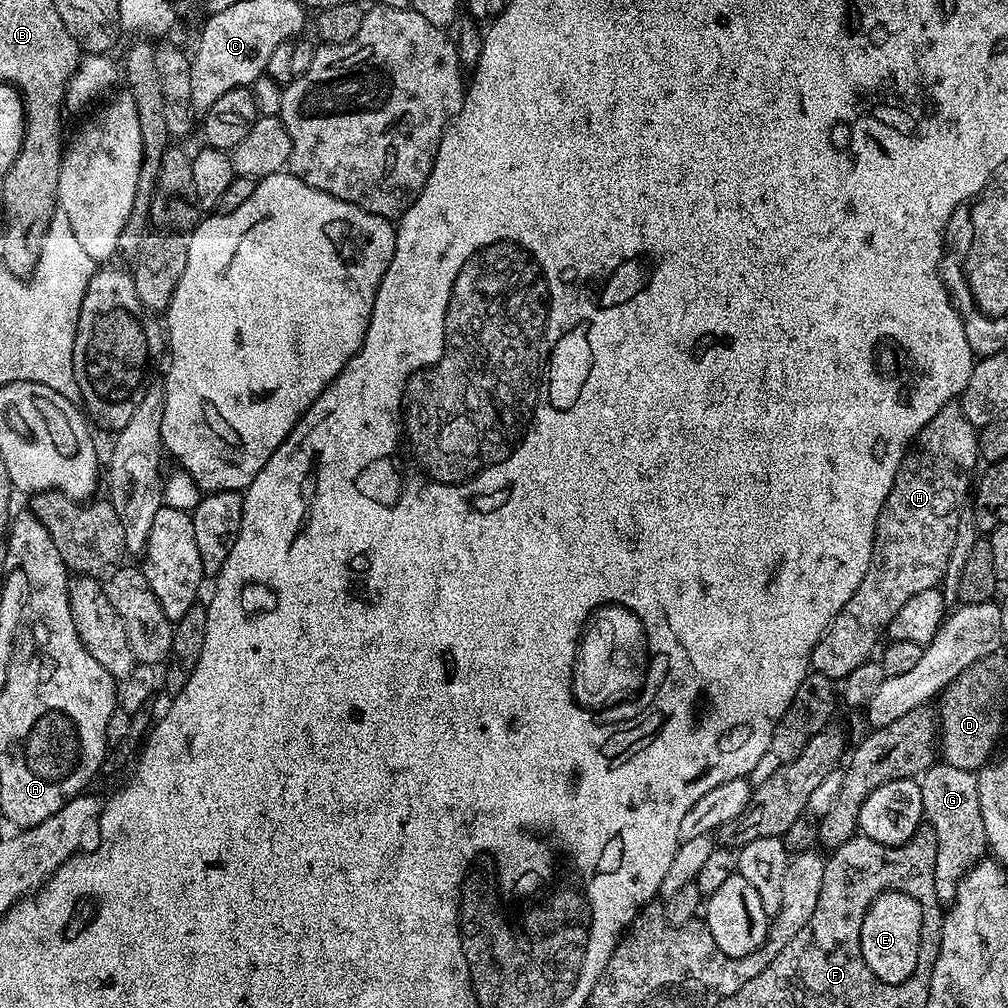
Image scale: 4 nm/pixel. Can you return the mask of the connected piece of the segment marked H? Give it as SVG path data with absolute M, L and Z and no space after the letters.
M949 406L945 408L943 412L934 414L934 418L930 418L928 425L920 431L920 435L915 441L914 447L905 452L904 460L900 463L900 468L894 478L894 486L890 486L890 494L886 498L886 502L882 506L882 510L876 519L876 533L874 534L872 553L870 554L870 570L867 571L864 580L858 582L858 590L855 591L855 600L841 604L839 610L836 611L832 619L828 621L828 628L818 637L814 650L812 651L811 671L822 674L834 682L843 682L850 674L850 670L858 670L858 666L865 664L873 655L872 650L875 648L876 642L879 640L880 635L882 637L885 635L888 623L892 621L894 614L898 614L898 610L902 610L902 606L906 606L906 602L910 602L910 598L914 598L914 594L922 594L922 590L930 590L941 583L944 571L946 570L946 564L950 559L950 554L953 549L960 514L965 509L966 504L964 504L964 502L966 496L968 494L969 497L970 494L970 484L968 488L968 471L970 471L975 464L978 464L977 429L964 417L963 411L956 409L955 412L954 409L955 407Z

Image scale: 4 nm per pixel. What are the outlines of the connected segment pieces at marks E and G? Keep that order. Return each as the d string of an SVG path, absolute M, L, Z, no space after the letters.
M883 892L869 906L860 931L863 961L884 984L900 985L914 972L921 942L921 906L904 892Z
M933 762L933 764L925 770L918 780L920 789L922 790L922 806L924 807L924 820L927 827L934 830L936 835L936 861L934 862L934 890L938 894L938 898L942 902L950 902L954 898L954 894L958 890L958 882L967 874L972 865L977 864L985 855L988 848L988 839L986 838L986 826L982 822L982 806L980 805L980 781L976 772L967 772L966 770L958 770L958 766L950 766L943 762Z

